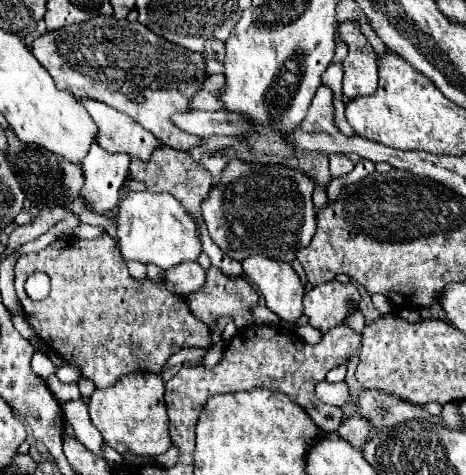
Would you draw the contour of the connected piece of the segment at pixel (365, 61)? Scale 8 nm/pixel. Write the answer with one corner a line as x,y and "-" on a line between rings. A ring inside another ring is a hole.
356,22
342,24
340,34
348,44
342,82
344,96
352,100
356,96
374,94
378,88
378,54
360,32
360,26

